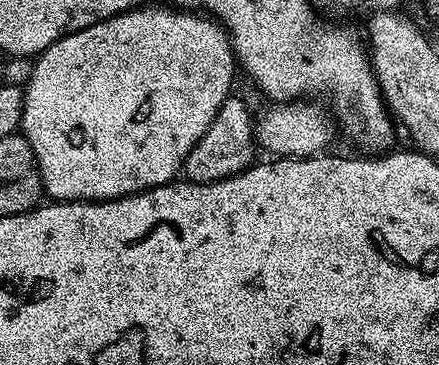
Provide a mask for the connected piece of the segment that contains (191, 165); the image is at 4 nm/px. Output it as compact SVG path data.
M237 95L227 97L226 102L216 111L216 119L204 131L204 135L192 147L184 166L184 173L191 181L219 181L242 173L255 164L256 121L250 118L250 109Z

